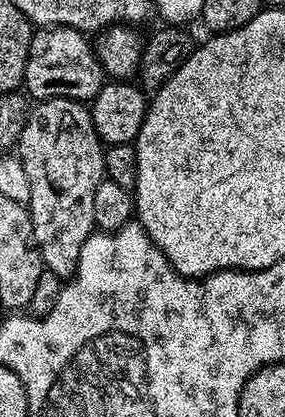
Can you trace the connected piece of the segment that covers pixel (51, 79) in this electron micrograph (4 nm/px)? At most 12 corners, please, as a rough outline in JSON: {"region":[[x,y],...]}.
{"region":[[75,27],[34,30],[24,90],[92,101],[107,81]]}

